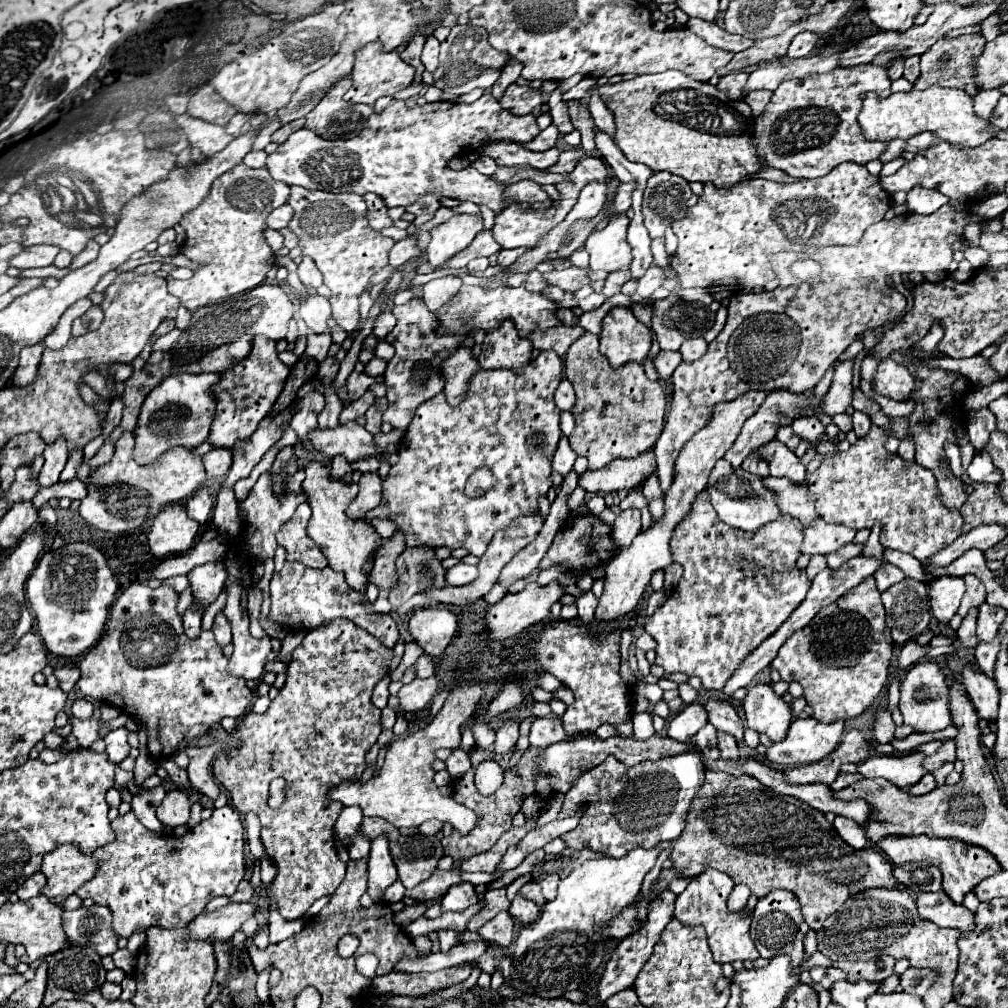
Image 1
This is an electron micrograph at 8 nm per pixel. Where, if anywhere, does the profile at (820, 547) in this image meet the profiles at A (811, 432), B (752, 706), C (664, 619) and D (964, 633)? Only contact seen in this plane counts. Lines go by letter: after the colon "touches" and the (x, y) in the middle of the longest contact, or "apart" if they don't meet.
A: apart
B: apart
C: touches (802, 541)
D: apart

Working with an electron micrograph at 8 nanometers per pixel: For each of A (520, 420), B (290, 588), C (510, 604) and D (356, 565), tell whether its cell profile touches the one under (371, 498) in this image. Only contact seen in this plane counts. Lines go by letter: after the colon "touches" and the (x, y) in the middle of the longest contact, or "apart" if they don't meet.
A: touches (381, 489)
B: apart
C: apart
D: touches (348, 506)

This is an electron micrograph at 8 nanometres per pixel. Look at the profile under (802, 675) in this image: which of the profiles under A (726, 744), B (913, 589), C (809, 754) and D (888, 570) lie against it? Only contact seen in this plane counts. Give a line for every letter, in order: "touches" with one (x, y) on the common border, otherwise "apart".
A: apart
B: touches (885, 620)
C: touches (826, 723)
D: touches (876, 585)

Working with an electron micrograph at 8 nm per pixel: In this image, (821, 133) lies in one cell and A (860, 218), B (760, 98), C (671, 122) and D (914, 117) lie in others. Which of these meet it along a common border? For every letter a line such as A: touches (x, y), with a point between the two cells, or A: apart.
A: touches (835, 167)
B: touches (766, 106)
C: touches (755, 143)
D: touches (860, 110)

